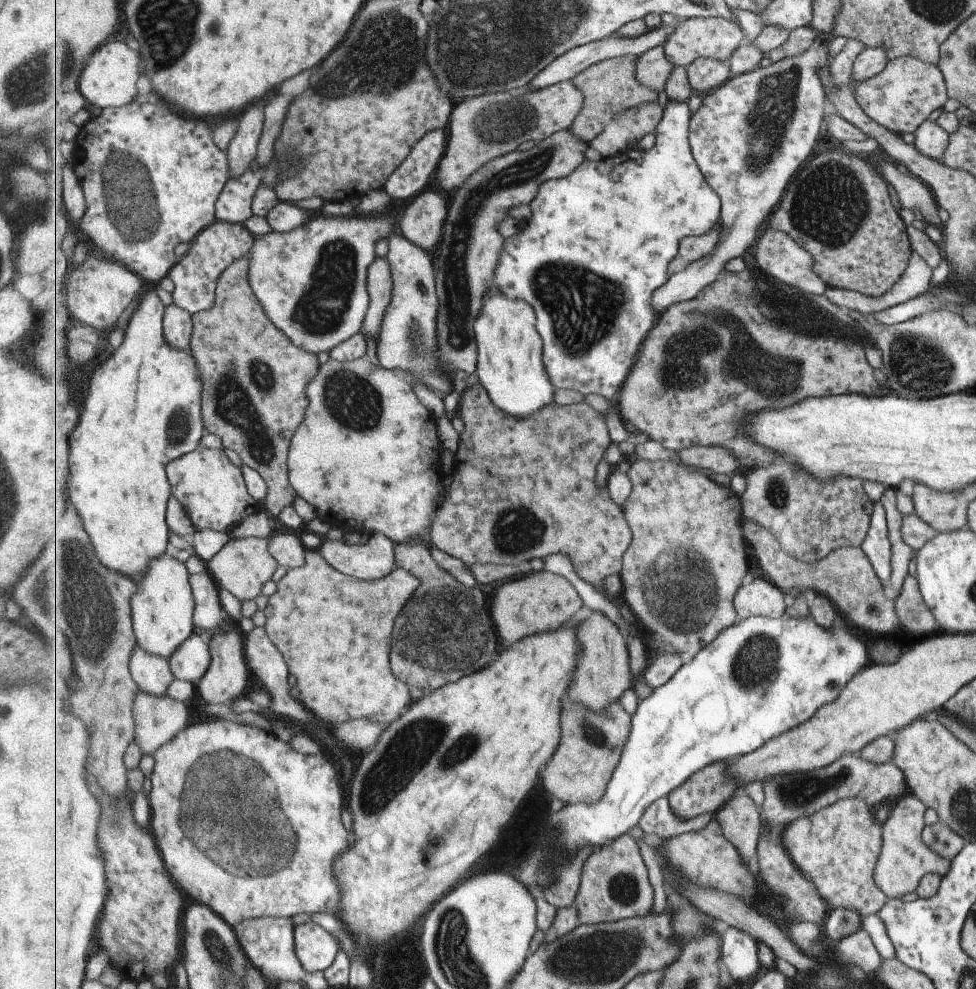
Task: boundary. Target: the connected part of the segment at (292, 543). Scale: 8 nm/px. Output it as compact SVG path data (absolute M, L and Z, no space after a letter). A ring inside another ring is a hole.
M281 532L269 539L269 552L276 558L279 565L289 568L301 568L305 566L306 547L297 539L295 534Z

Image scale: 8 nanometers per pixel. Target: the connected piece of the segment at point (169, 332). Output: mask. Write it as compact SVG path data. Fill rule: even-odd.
M173 303L166 306L164 334L171 348L177 348L181 352L191 352L193 332L194 321L191 313Z

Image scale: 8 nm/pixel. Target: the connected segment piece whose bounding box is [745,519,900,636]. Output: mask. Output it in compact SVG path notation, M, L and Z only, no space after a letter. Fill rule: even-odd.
M745 520L745 539L749 540L749 545L753 548L765 576L784 593L788 593L791 588L796 588L801 593L813 590L815 595L825 596L834 606L838 617L853 624L853 628L857 628L859 632L876 633L881 636L899 635L900 627L893 608L894 600L887 600L883 596L883 584L877 579L871 562L860 547L841 548L813 564L805 564L788 553L780 544L780 540L767 528L753 520Z

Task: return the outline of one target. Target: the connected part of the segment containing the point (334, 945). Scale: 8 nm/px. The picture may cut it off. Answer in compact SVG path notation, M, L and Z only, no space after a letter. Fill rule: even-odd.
M308 921L296 926L297 954L307 972L324 973L335 964L339 942L323 926Z

